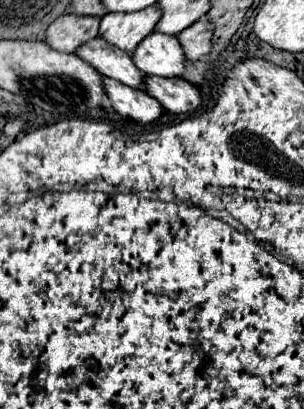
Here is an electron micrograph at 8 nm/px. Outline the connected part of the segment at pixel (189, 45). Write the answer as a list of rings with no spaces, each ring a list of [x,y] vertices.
[[[198,19],[198,23],[192,23],[190,29],[186,27],[186,31],[178,33],[182,51],[186,51],[186,59],[190,61],[196,61],[210,51],[210,39],[212,39],[212,25],[206,23],[206,19]]]

